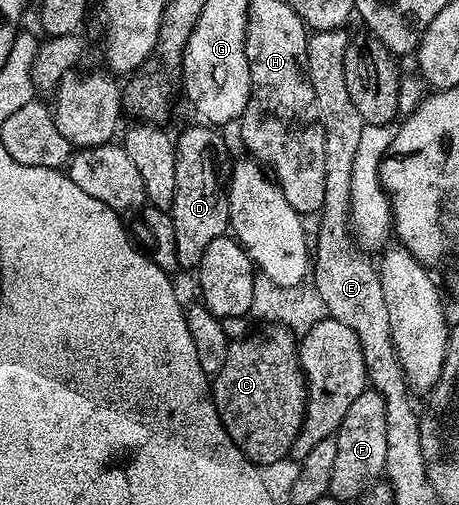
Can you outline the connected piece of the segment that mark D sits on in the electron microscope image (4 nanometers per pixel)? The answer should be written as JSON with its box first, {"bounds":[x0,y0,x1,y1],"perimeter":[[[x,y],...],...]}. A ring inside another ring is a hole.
{"bounds":[170,123,231,269],"perimeter":[[[206,123],[191,124],[175,140],[175,201],[170,214],[177,246],[179,268],[198,269],[201,254],[213,238],[228,235],[231,207],[227,201],[225,180],[219,177],[219,136]]]}

